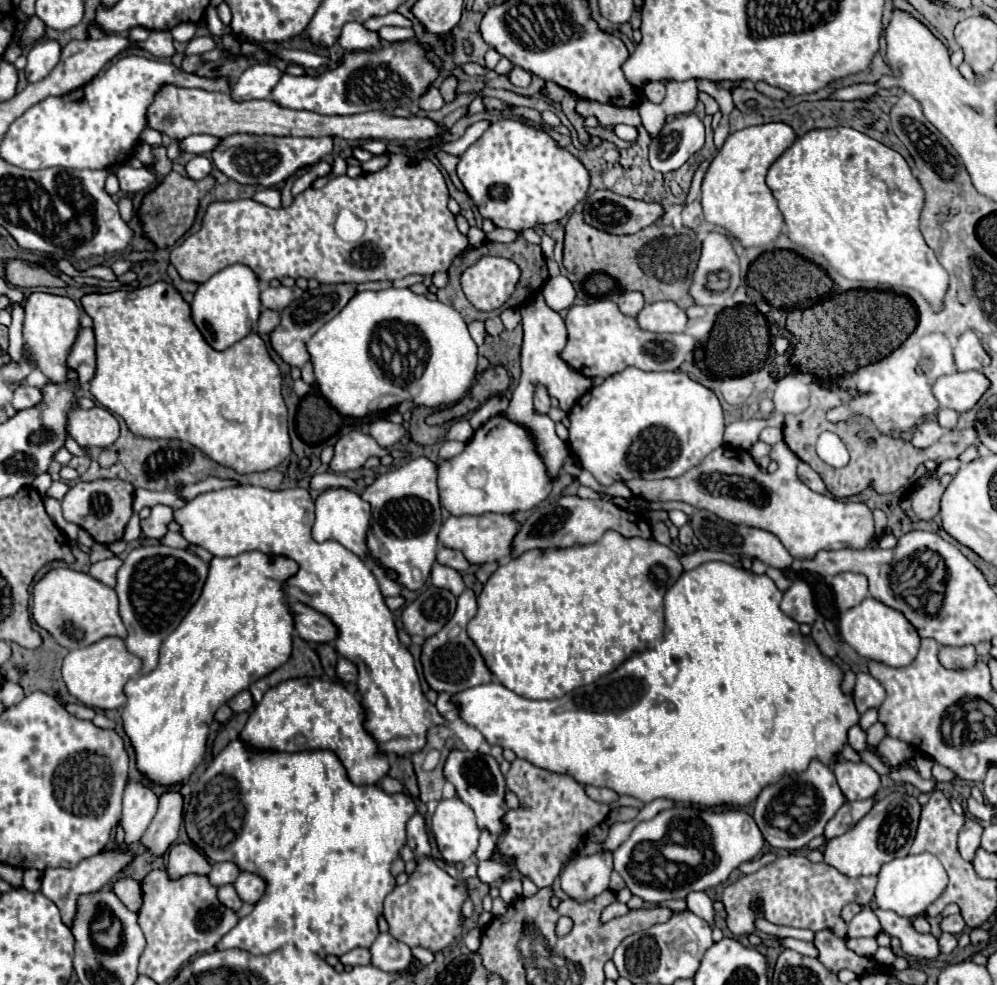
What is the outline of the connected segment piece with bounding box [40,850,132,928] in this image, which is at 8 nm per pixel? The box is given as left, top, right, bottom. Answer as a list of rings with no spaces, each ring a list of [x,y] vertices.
[[[108,850],[108,852],[100,852],[100,854],[92,856],[92,858],[82,860],[74,868],[48,868],[48,870],[44,870],[40,892],[58,906],[62,922],[68,928],[72,928],[72,922],[74,922],[74,916],[76,916],[78,898],[82,894],[92,894],[92,892],[98,892],[100,888],[104,888],[110,882],[110,878],[114,878],[130,860],[132,860],[132,856],[130,856],[128,850],[124,850],[124,852]]]

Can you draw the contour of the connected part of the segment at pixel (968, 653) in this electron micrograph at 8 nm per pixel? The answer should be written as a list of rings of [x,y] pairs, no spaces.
[[[962,646],[962,648],[940,648],[940,662],[944,668],[950,670],[964,670],[972,668],[976,664],[976,652],[972,646]]]

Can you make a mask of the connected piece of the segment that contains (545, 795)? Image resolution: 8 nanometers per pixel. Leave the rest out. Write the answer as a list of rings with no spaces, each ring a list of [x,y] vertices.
[[[522,758],[512,762],[510,772],[506,774],[506,784],[518,796],[522,806],[518,810],[506,812],[504,816],[508,830],[506,834],[498,836],[498,856],[514,858],[518,872],[526,874],[538,888],[552,886],[554,878],[562,870],[562,864],[572,858],[588,830],[606,820],[610,810],[620,806],[634,806],[638,810],[644,808],[640,800],[628,796],[620,796],[614,804],[594,802],[586,796],[582,784],[578,784],[572,776],[538,768]]]

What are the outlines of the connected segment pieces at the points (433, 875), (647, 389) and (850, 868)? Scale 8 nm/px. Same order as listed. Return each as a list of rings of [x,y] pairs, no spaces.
[[[432,858],[418,860],[414,874],[410,874],[404,888],[406,890],[400,890],[400,886],[394,888],[384,900],[384,918],[390,926],[390,934],[408,946],[420,946],[434,954],[448,946],[456,946],[456,938],[466,924],[462,906],[470,896],[470,890],[458,878],[452,878],[438,868]]]
[[[626,368],[600,386],[590,388],[570,410],[568,444],[578,464],[588,470],[602,486],[626,482],[632,478],[656,480],[678,478],[692,466],[698,466],[712,450],[722,446],[724,414],[712,390],[694,382],[684,372],[644,372]]]
[[[894,792],[878,800],[872,810],[846,834],[832,838],[824,846],[824,862],[834,866],[844,876],[872,876],[878,874],[882,864],[902,858],[910,852],[916,836],[916,826],[920,820],[920,804],[916,798]]]

